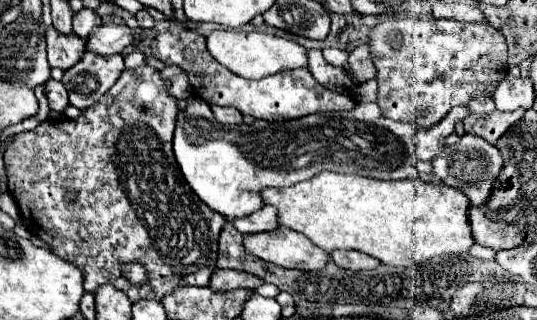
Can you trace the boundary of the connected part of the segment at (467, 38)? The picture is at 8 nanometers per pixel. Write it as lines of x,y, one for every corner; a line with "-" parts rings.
386,18
368,40
378,68
378,104
392,120
410,120
418,128
432,126
454,106
464,106
476,96
492,96
508,72
506,40
490,24
456,20

